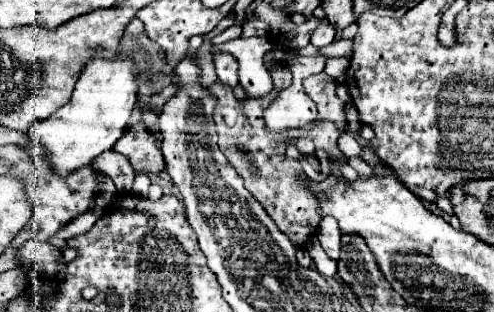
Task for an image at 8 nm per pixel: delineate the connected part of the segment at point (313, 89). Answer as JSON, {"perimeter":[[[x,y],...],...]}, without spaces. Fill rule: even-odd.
{"perimeter":[[[318,73],[312,75],[308,79],[304,79],[304,91],[318,107],[318,117],[316,121],[330,121],[336,125],[336,129],[340,129],[340,133],[346,129],[346,121],[344,121],[344,103],[336,97],[336,81],[326,75],[326,73]]]}

